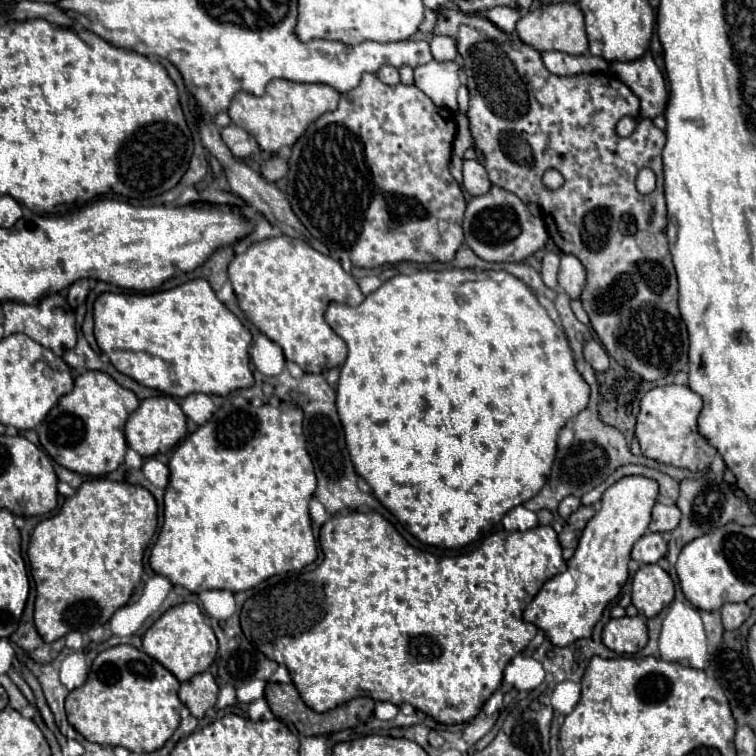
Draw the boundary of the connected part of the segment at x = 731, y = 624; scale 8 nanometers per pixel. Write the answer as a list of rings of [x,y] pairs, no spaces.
[[[725,604],[721,608],[723,628],[725,630],[737,630],[751,614],[751,608],[747,604]]]

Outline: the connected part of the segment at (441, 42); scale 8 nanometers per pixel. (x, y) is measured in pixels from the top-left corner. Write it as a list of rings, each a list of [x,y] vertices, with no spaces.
[[[433,36],[433,40],[431,40],[431,52],[433,52],[433,58],[441,60],[441,62],[455,60],[455,56],[457,56],[455,42],[449,36]]]

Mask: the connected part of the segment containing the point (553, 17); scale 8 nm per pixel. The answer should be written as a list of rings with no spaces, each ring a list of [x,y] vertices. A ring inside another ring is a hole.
[[[559,2],[559,4],[541,4],[539,8],[531,10],[523,18],[519,18],[517,26],[517,36],[523,44],[529,44],[531,48],[545,52],[545,50],[559,50],[565,54],[583,54],[587,52],[587,34],[585,34],[585,22],[583,22],[583,12],[569,2]]]

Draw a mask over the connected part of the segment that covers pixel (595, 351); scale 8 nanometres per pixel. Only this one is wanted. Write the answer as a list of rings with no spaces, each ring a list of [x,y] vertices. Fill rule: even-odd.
[[[589,340],[585,344],[583,354],[585,354],[585,360],[593,366],[595,372],[605,372],[609,368],[609,356],[607,356],[605,348],[597,340]]]

